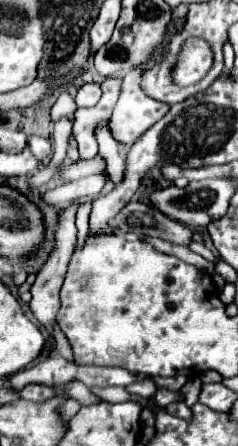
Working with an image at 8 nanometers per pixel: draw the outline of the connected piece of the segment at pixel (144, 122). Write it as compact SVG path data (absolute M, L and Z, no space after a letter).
M138 67L124 77L118 103L110 119L112 137L124 145L132 145L148 127L160 121L170 109L170 105L162 105L160 101L154 101L152 97L146 97L142 93L140 75L142 69Z

